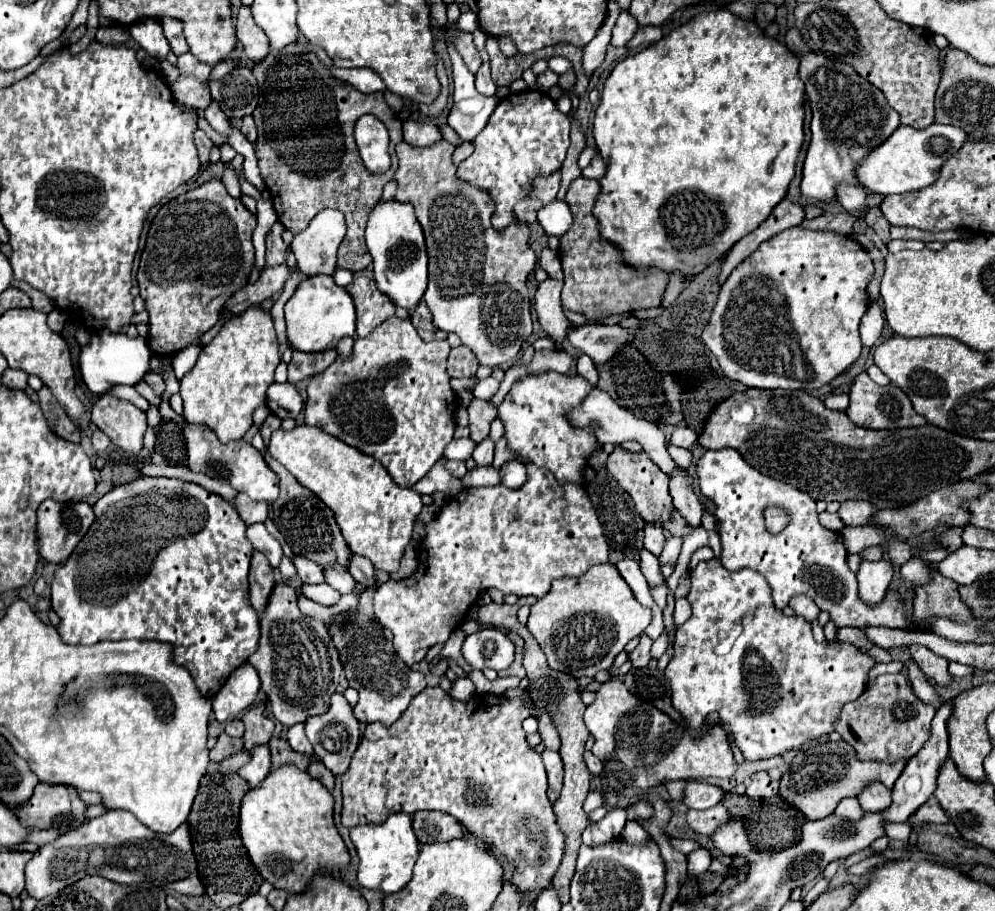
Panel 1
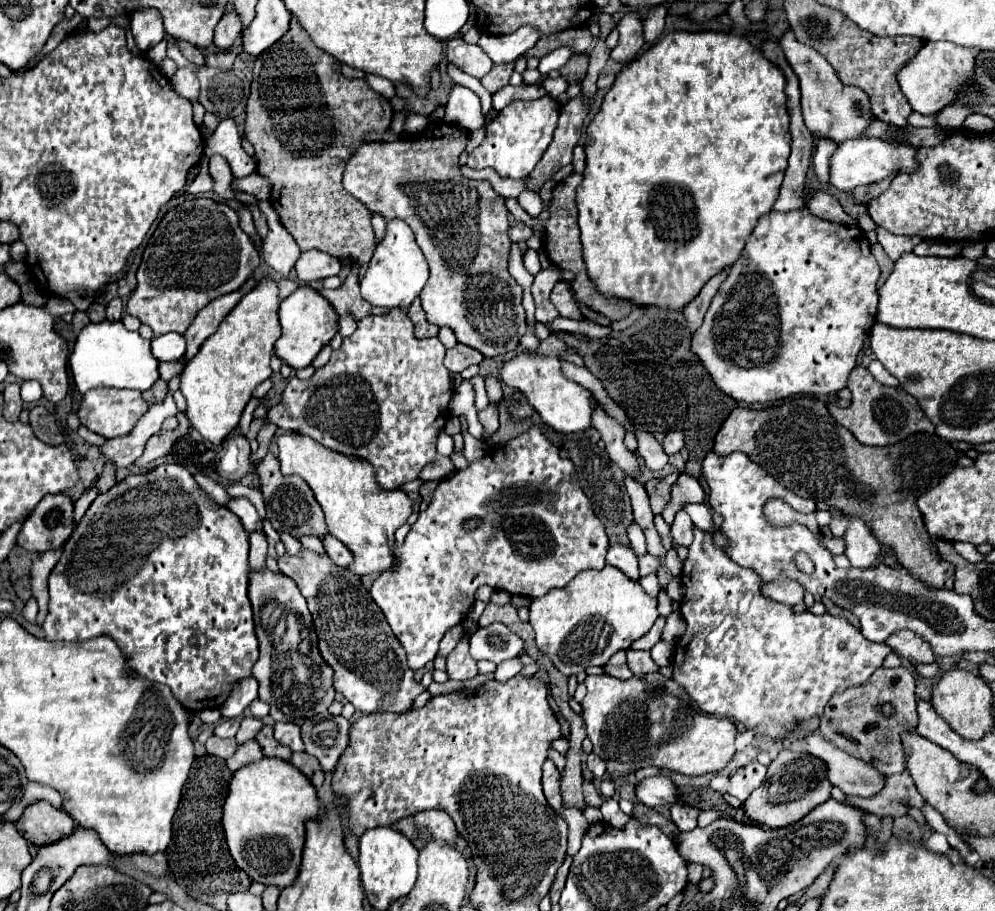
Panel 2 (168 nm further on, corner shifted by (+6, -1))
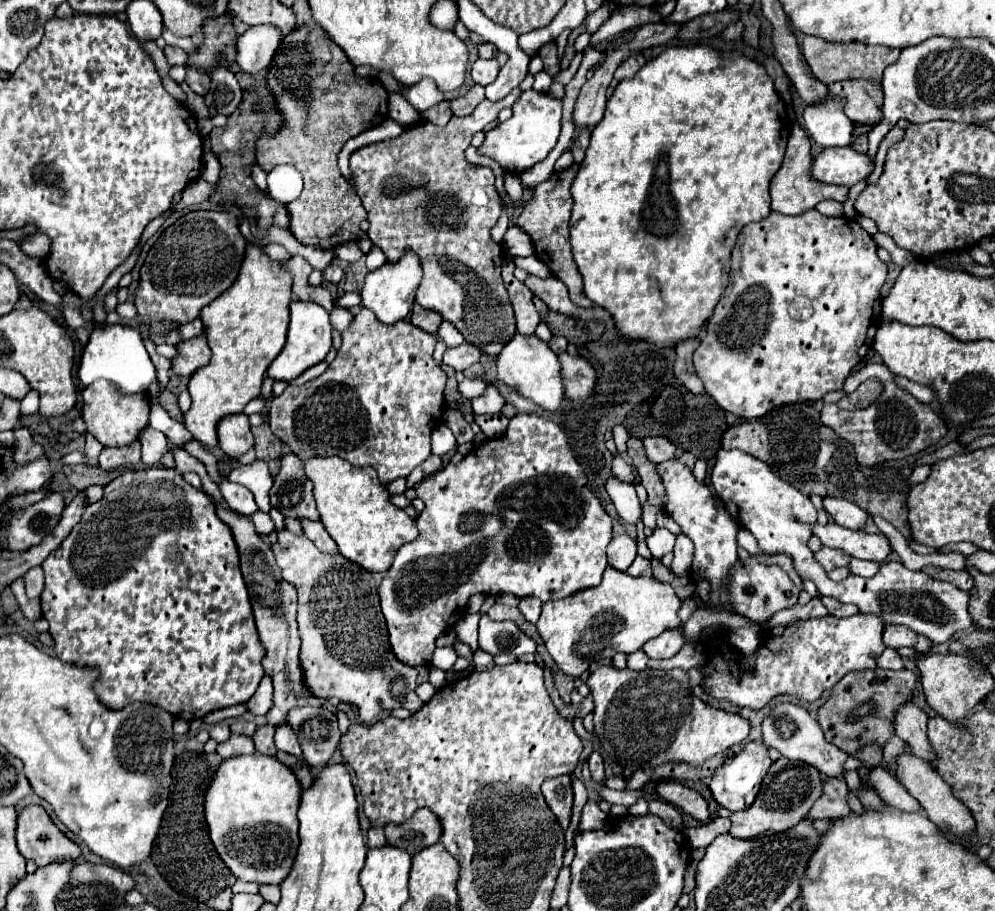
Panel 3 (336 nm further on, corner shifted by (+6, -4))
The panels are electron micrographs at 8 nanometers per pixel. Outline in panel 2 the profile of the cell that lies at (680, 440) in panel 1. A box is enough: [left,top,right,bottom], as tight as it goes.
[663,432,683,454]

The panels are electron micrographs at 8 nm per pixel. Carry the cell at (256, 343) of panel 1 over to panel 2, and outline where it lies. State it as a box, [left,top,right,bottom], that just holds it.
[181,278,281,446]

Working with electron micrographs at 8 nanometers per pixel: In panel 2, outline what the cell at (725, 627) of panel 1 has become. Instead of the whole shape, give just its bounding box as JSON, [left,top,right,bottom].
[671,528,891,742]

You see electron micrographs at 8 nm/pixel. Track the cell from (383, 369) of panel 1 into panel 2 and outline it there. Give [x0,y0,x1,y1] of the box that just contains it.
[267,308,453,490]

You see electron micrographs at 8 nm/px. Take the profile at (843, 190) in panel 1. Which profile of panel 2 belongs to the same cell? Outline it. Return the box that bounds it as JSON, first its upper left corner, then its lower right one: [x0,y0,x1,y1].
[813,140,837,186]

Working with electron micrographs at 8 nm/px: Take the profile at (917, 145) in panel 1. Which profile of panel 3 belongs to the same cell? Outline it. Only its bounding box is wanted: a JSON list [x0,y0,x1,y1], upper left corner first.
[811,147,873,185]

